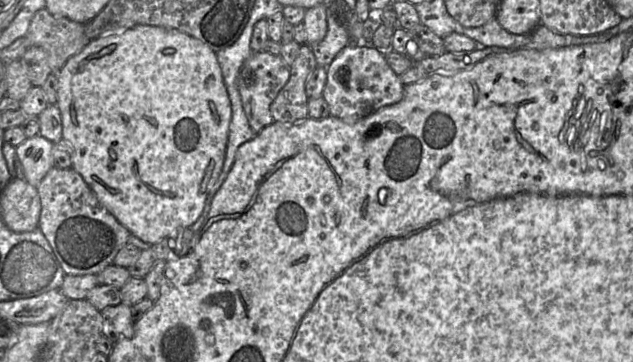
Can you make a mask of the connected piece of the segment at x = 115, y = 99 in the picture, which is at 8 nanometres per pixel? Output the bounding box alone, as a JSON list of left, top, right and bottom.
[56,25,231,244]

